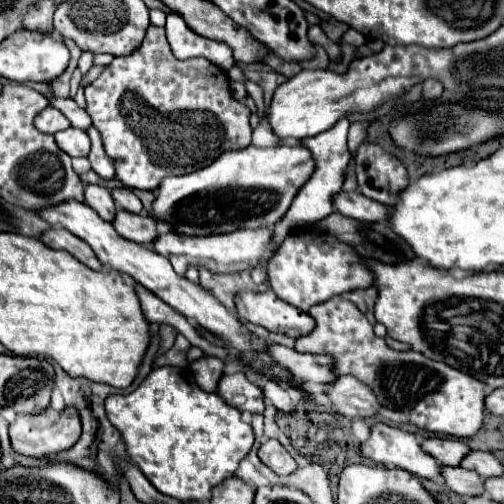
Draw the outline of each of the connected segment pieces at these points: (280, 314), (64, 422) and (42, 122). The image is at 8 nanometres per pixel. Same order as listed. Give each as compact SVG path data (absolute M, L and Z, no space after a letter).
M271 290L239 292L235 304L241 320L259 324L269 332L301 338L305 334L311 334L311 330L315 328L315 320L307 312L301 312L291 304L279 300Z
M47 408L41 414L17 416L15 424L9 426L9 436L11 436L13 450L23 456L33 456L33 458L53 456L61 450L69 450L79 440L79 436L81 436L79 414L75 414L75 410L71 410L71 408L65 408L65 412L55 412L55 410Z
M47 108L43 112L37 114L35 118L35 126L41 130L41 132L55 134L58 131L65 130L71 126L69 120L55 108Z

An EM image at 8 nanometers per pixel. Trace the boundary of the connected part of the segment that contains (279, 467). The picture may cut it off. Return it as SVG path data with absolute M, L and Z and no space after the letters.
M265 440L259 448L259 458L265 466L269 466L275 474L291 474L297 470L291 454L281 446L279 440Z

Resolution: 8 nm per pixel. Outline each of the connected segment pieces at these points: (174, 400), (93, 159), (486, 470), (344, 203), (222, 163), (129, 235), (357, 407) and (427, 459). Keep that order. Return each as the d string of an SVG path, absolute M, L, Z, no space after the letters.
M177 366L155 368L131 394L109 396L105 402L105 410L109 422L125 440L129 460L139 466L145 478L161 494L173 496L181 502L209 500L211 488L233 476L239 462L249 454L253 446L253 428L241 420L241 412L219 398L219 394L201 390L195 384L191 372Z
M91 128L89 132L89 138L91 138L91 152L89 152L89 162L91 162L91 168L101 176L101 178L107 178L111 180L115 176L115 164L113 160L107 156L105 148L103 148L103 142L101 142L101 134Z
M471 450L459 464L461 468L469 468L475 470L481 478L491 478L491 476L501 476L503 474L503 466L499 464L499 460L489 454L489 452L477 452Z
M339 192L333 196L333 206L337 212L349 218L359 218L367 222L387 220L387 206L363 196L361 192Z
M247 146L235 152L223 152L207 168L185 176L163 178L153 192L153 218L171 224L171 228L183 236L207 236L239 228L273 226L285 216L291 198L295 198L299 186L307 182L311 170L315 170L315 162L311 162L311 154L307 154L303 146Z
M117 210L111 224L119 236L123 236L131 242L151 244L155 240L155 220L151 216L133 214L127 210Z
M337 376L337 380L327 386L325 394L331 398L335 410L347 418L375 416L375 412L381 408L375 394L371 394L367 386L359 384L357 378L351 376Z
M383 422L371 428L369 440L361 444L361 454L383 466L397 466L421 478L439 476L441 464L421 450L421 438Z

